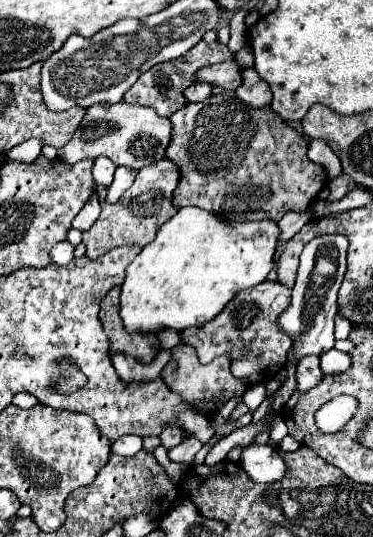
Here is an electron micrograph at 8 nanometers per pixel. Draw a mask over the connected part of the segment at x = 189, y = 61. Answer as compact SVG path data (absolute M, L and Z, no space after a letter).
M203 41L201 47L193 47L191 51L187 51L183 57L175 59L175 61L167 61L167 63L159 63L155 65L153 69L149 69L147 73L143 73L137 83L125 93L123 101L127 103L139 103L139 105L147 105L147 107L153 107L159 115L163 117L171 117L175 111L179 111L181 107L187 105L187 99L183 95L185 87L189 87L193 81L195 81L195 73L205 67L205 65L215 65L215 63L221 63L221 61L227 61L231 59L233 53L227 49L227 45L215 41L211 45L207 45Z

